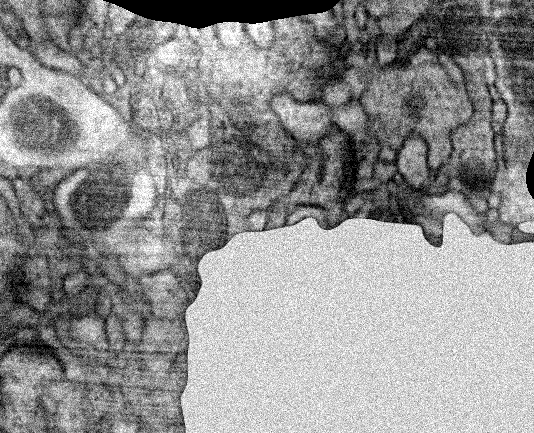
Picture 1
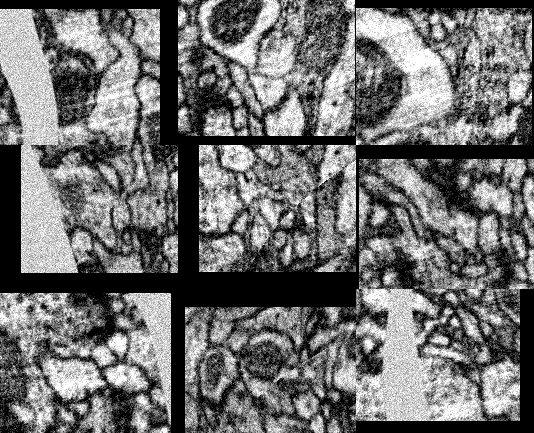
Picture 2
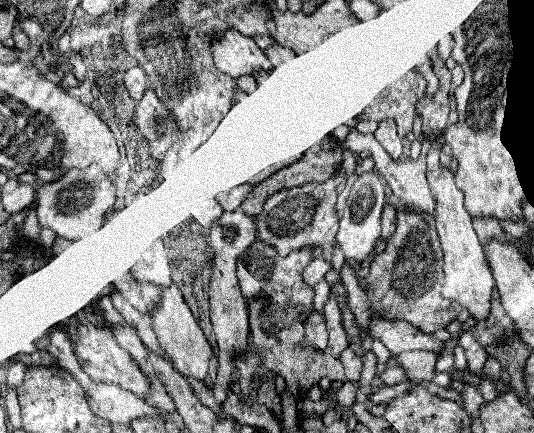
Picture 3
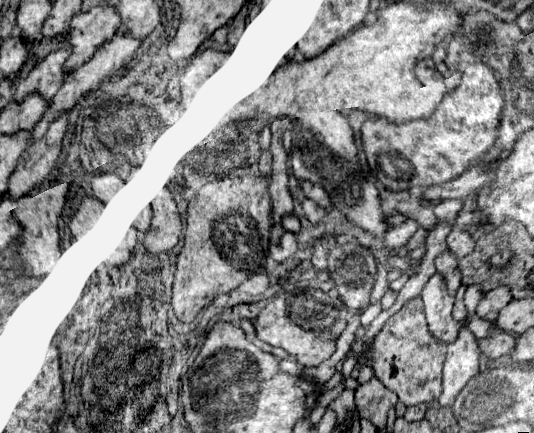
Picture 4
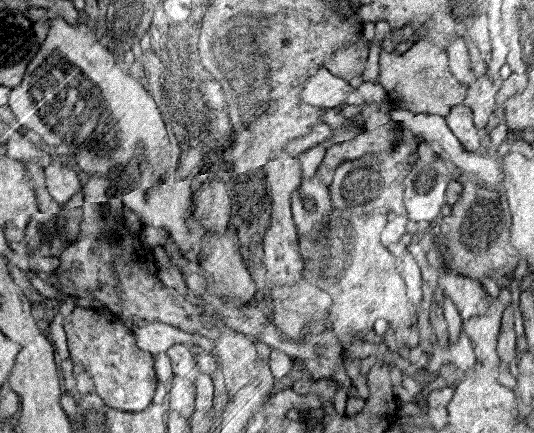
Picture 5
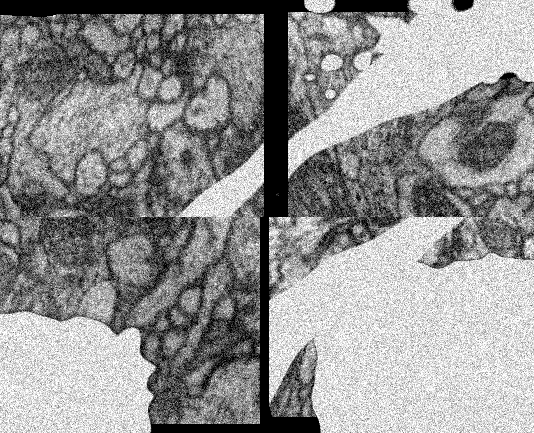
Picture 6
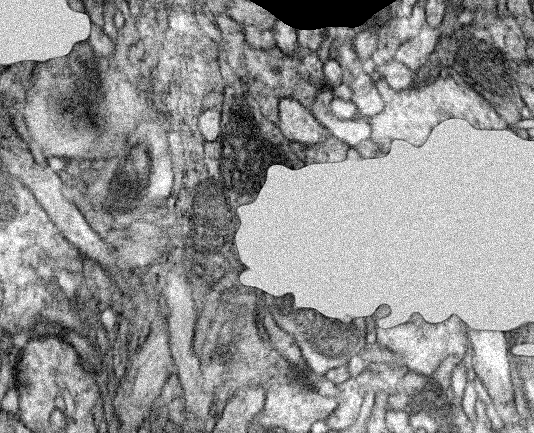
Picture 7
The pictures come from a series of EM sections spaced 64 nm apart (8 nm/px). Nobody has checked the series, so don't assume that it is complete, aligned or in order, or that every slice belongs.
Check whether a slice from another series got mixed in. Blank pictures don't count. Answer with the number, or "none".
4

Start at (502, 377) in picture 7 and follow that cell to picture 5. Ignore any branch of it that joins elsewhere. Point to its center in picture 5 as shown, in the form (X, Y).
(525, 185)

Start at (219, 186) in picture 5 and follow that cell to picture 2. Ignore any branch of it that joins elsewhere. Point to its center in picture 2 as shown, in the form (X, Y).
(277, 57)

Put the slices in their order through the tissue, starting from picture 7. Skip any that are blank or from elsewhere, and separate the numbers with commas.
7, 6, 1, 2, 3, 5

